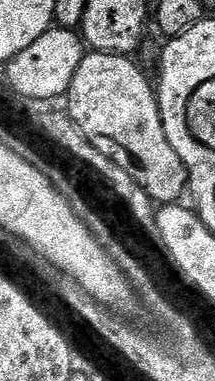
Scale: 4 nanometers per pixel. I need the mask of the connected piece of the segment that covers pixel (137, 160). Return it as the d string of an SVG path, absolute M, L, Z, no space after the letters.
M103 51L83 54L80 69L76 69L76 77L72 77L72 85L64 96L64 102L70 106L68 118L104 157L124 169L155 204L176 203L188 191L186 170L176 149L168 145L155 88L134 61Z

